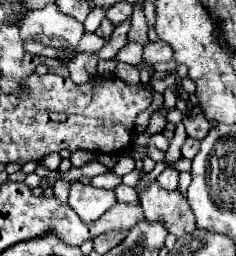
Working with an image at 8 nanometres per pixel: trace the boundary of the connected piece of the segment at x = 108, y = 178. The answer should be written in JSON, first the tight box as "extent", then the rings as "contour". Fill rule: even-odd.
{"extent":[92,172,122,188],"contour":[[[104,172],[104,174],[98,174],[92,178],[92,184],[98,186],[98,188],[116,188],[118,184],[122,184],[120,176],[116,176],[114,172]]]}

